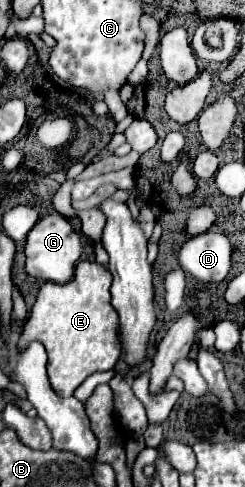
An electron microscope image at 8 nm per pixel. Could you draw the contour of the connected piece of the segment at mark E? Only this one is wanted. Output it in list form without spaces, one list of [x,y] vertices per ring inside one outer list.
[[[80,261],[76,265],[74,277],[60,285],[60,283],[52,283],[46,281],[36,297],[36,303],[32,307],[32,313],[28,317],[28,321],[24,323],[22,335],[18,339],[18,351],[24,351],[32,341],[40,341],[48,353],[48,379],[52,389],[60,395],[60,397],[70,397],[74,393],[74,389],[92,373],[96,371],[110,371],[116,361],[120,359],[120,343],[118,343],[118,313],[114,311],[112,303],[110,303],[110,271],[98,263],[90,263],[90,261]]]

